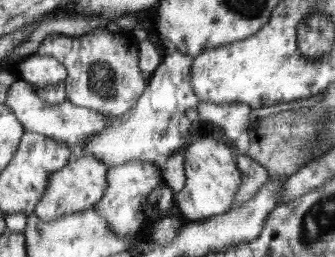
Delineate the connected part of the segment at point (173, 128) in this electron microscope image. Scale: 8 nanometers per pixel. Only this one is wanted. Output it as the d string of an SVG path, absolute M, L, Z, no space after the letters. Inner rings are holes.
M167 45L161 52L162 57L153 74L147 80L145 90L120 123L107 125L75 153L85 152L102 161L107 167L121 165L129 160L153 162L159 167L173 152L182 150L187 144L188 125L185 115L187 109L195 109L200 101L189 85L189 68L192 59Z

